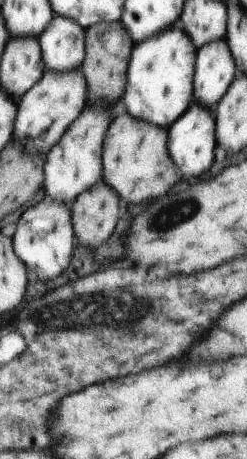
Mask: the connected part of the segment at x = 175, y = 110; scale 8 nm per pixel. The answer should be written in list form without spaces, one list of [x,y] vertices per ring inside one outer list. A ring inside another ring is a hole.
[[[178,23],[151,38],[139,41],[129,62],[128,86],[120,97],[121,110],[136,119],[143,119],[145,123],[153,123],[155,127],[168,128],[191,103],[195,65],[193,41]]]

